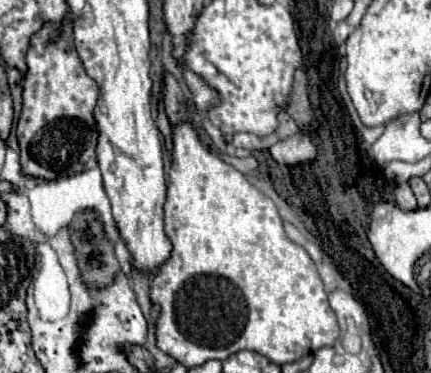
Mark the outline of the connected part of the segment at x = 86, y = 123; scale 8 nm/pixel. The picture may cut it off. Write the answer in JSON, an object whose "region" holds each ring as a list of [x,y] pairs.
{"region":[[[70,19],[64,21],[62,39],[50,43],[52,25],[44,25],[34,37],[26,55],[28,73],[22,85],[22,117],[18,123],[20,163],[26,175],[56,179],[82,173],[96,167],[96,141],[98,129],[94,121],[94,105],[98,97],[98,85],[90,79],[82,67],[82,61],[74,49]]]}

